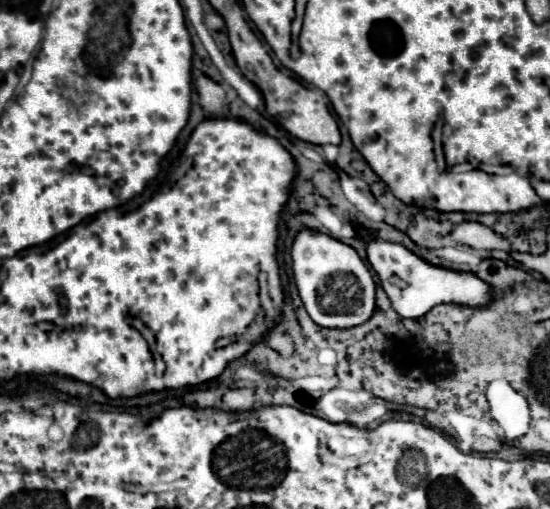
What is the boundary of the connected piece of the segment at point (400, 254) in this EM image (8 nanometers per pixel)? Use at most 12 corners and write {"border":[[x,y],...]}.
{"border":[[355,226],[393,308],[487,308],[495,288]]}

